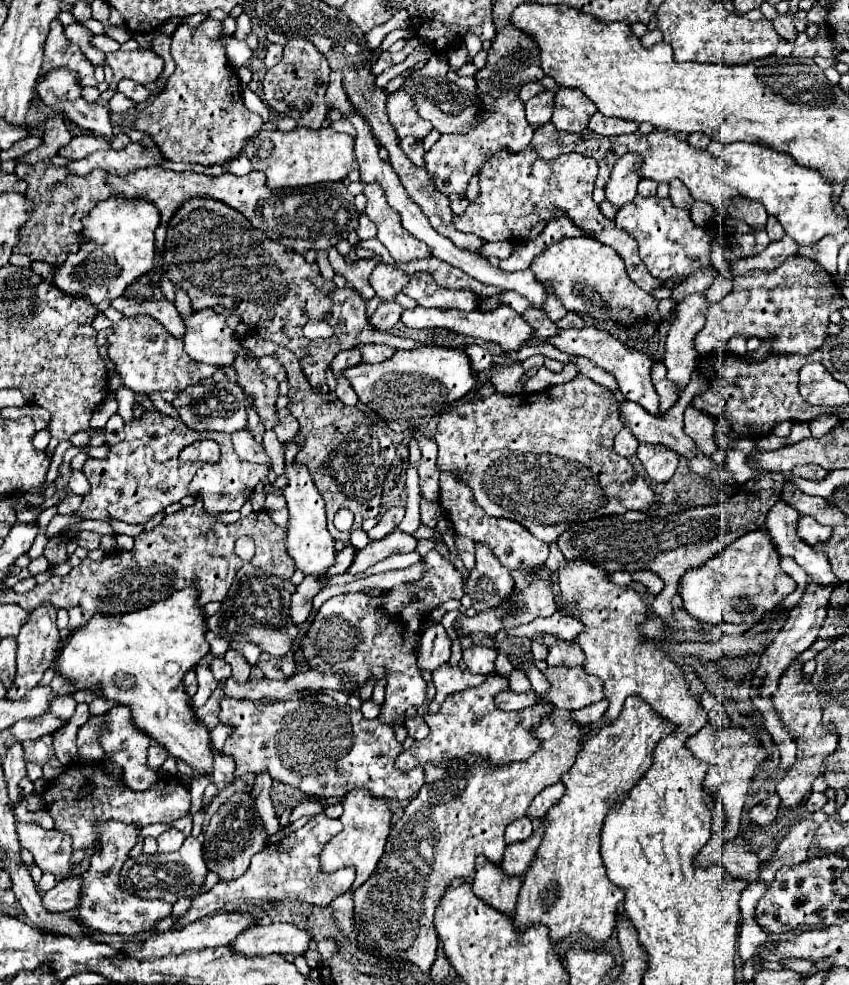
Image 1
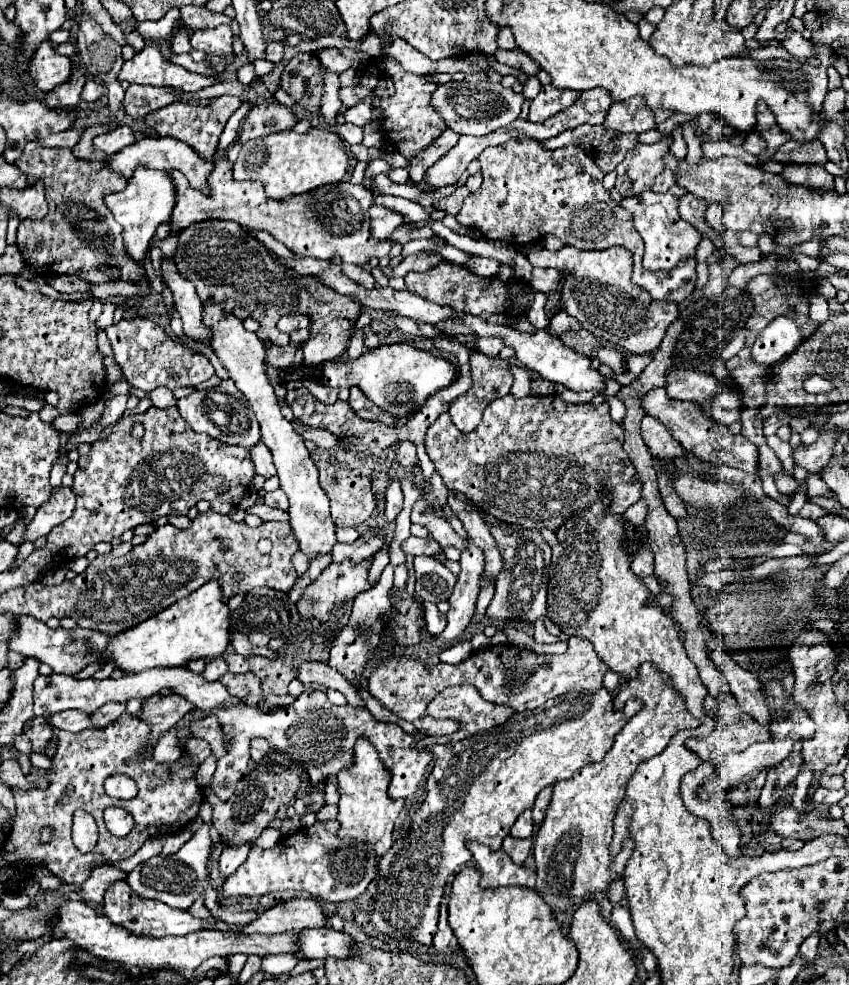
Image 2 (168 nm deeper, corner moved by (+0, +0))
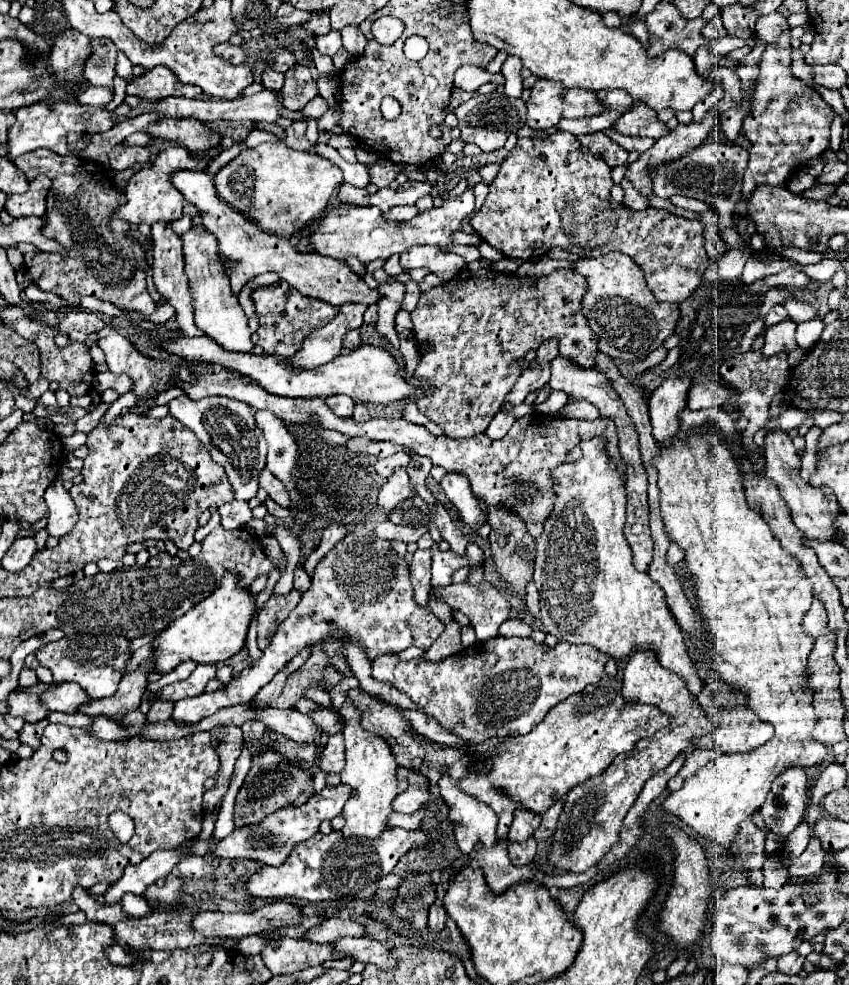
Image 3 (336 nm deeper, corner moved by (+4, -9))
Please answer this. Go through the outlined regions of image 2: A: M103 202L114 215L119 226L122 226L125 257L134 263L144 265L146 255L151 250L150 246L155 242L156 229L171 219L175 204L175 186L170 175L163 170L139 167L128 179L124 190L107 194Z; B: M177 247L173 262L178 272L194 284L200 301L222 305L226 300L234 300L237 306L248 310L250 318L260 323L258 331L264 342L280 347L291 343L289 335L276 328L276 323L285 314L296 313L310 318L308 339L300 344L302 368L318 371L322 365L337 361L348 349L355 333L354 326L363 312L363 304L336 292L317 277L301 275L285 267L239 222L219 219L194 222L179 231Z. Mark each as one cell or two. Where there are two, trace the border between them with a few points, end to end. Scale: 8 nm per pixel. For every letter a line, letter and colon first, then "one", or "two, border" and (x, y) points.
A: one
B: one

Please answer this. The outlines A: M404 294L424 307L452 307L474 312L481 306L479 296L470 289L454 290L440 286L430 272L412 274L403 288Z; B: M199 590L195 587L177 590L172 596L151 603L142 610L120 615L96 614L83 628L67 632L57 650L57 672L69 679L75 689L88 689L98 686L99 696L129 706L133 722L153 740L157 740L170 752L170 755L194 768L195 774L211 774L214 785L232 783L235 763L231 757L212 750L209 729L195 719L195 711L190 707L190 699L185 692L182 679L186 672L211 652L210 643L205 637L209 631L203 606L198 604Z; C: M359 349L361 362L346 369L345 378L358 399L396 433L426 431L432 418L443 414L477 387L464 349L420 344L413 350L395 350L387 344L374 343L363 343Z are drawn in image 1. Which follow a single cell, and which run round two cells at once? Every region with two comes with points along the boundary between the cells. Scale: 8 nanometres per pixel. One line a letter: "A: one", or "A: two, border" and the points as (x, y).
A: one
B: one
C: two, border (395, 350), (391, 356), (379, 362), (361, 361)

